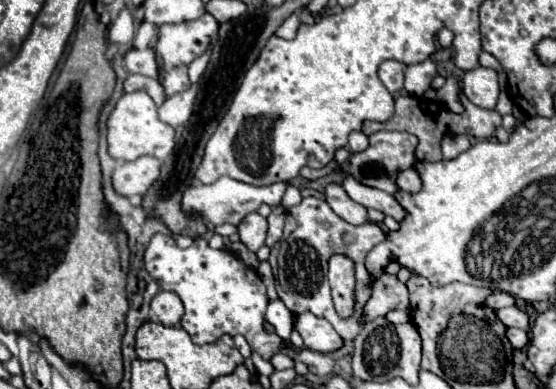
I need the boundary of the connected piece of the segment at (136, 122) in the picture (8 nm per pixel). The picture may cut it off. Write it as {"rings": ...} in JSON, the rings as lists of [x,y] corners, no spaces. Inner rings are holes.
{"rings":[[[132,92],[124,94],[116,108],[112,110],[108,118],[108,152],[112,158],[122,160],[136,160],[144,154],[156,156],[160,160],[168,158],[168,154],[174,150],[174,128],[164,124],[156,114],[156,104],[146,92]]]}

